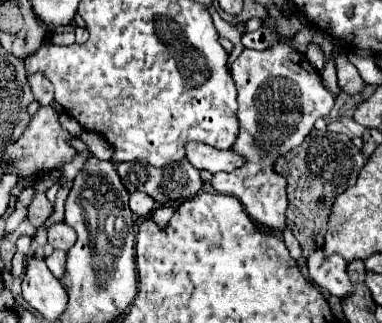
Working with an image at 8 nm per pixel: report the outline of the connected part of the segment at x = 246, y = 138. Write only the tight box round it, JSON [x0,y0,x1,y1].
[210,43,334,233]

